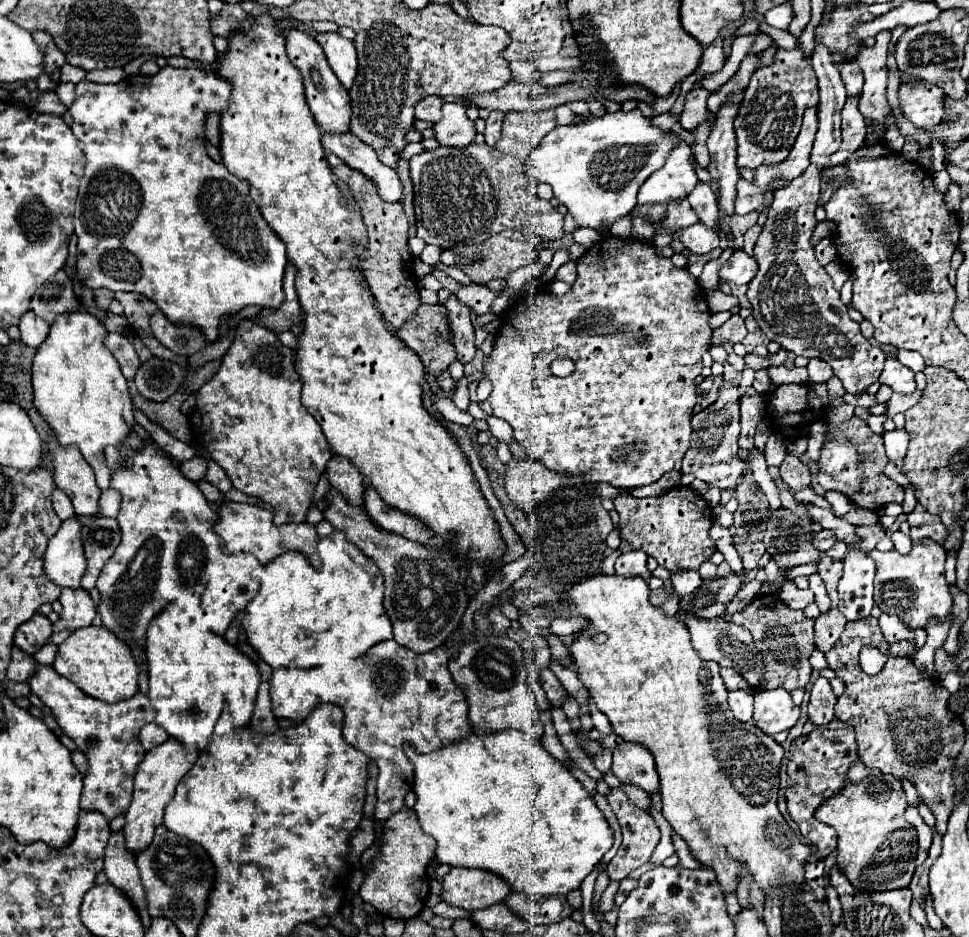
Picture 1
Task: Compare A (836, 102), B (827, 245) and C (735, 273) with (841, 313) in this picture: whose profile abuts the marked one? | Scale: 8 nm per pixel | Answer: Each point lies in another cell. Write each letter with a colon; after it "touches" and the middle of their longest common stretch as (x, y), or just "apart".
A: touches (816, 167)
B: touches (817, 258)
C: touches (757, 268)

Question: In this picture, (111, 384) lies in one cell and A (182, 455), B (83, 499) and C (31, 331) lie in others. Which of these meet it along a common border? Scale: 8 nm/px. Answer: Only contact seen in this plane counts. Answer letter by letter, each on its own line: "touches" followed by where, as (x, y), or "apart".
A: touches (134, 416)
B: touches (82, 456)
C: touches (46, 337)

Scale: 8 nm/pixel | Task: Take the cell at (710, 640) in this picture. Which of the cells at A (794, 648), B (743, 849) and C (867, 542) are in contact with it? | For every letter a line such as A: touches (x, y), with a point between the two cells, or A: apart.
A: touches (755, 647)
B: touches (695, 649)
C: apart

